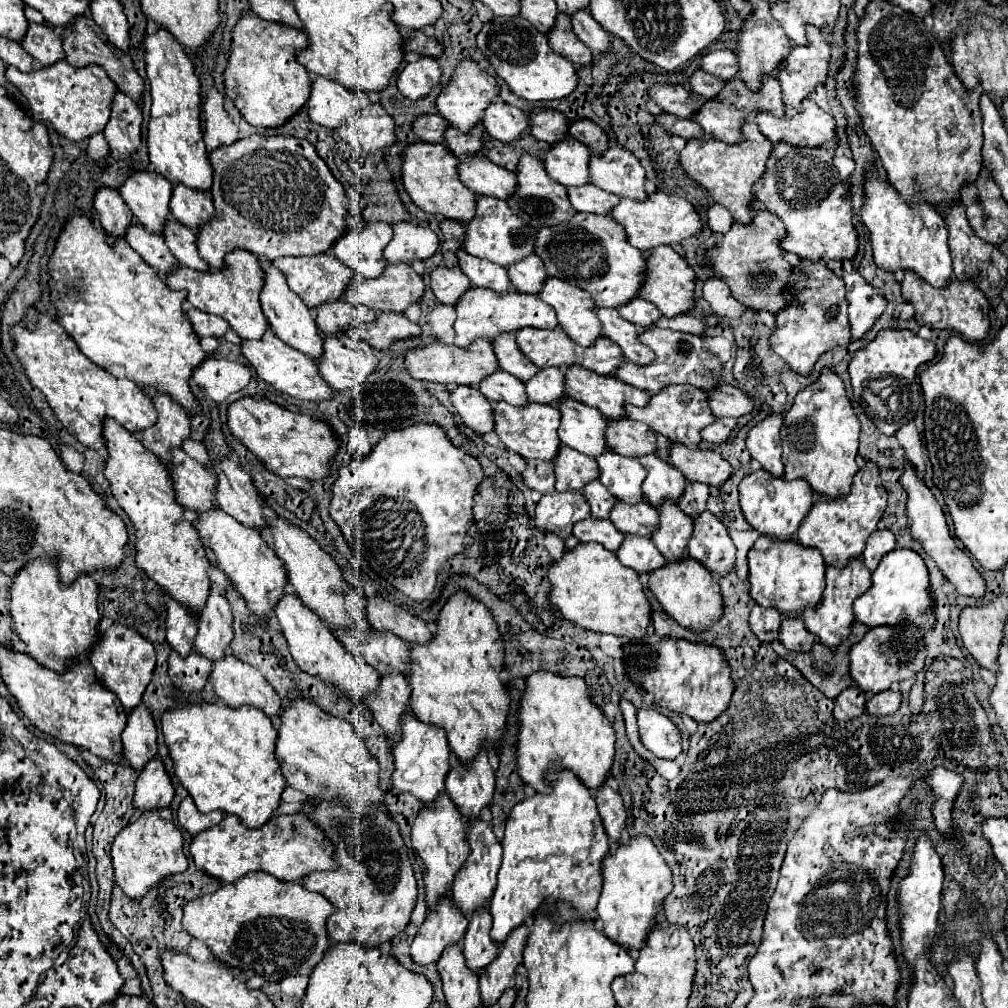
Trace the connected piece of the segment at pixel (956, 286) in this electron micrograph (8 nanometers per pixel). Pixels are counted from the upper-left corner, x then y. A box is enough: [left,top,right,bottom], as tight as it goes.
[902,273,990,341]

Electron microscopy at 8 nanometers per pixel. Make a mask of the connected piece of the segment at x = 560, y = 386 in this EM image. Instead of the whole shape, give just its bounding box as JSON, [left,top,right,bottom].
[526,369,564,405]

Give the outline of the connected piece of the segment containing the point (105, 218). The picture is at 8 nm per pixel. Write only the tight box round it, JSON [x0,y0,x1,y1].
[94,187,134,245]

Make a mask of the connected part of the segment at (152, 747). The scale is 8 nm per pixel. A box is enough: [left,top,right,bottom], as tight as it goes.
[122,701,156,771]

